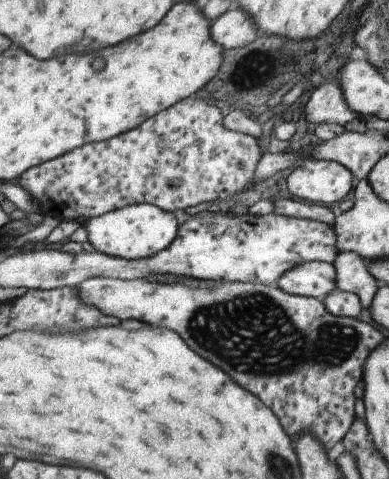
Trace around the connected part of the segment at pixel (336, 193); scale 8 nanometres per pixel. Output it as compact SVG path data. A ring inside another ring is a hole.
M303 160L285 179L287 191L311 203L337 203L346 199L353 187L352 173L339 163Z

